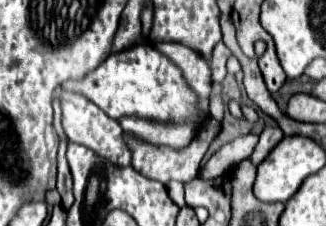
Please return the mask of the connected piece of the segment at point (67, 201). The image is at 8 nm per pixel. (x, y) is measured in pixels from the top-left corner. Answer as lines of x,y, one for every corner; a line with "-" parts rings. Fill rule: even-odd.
60,138
60,148
58,148
58,192
62,196
62,208
68,210
74,202
74,194
72,194
72,176
68,170
68,162
66,162
66,138

